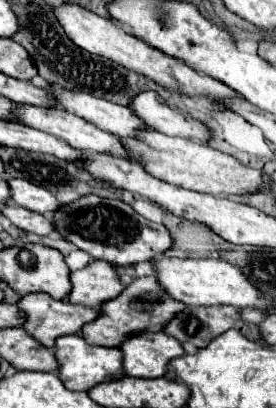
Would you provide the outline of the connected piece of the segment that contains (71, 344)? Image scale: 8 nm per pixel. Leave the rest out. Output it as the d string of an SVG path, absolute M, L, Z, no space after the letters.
M63 335L55 339L55 359L57 359L57 377L71 391L87 391L89 387L123 377L121 355L117 347L99 347L89 345L81 335Z

